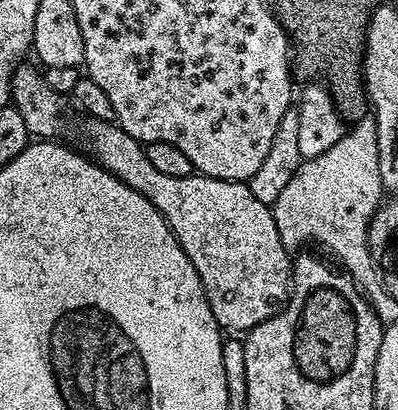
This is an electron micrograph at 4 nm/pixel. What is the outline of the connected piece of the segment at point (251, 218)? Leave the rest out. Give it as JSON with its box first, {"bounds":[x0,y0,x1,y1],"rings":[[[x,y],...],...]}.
{"bounds":[86,121,293,333],"rings":[[[91,121],[86,125],[91,134],[86,148],[90,158],[110,175],[117,176],[125,185],[129,185],[129,189],[137,189],[137,193],[145,196],[159,210],[181,249],[189,261],[193,261],[193,269],[197,269],[197,277],[201,277],[201,285],[220,328],[227,330],[228,327],[231,333],[246,333],[261,321],[271,318],[286,304],[293,282],[293,259],[287,256],[290,255],[288,248],[283,246],[277,233],[274,210],[258,200],[247,183],[214,179],[198,173],[192,173],[189,177],[168,177],[166,173],[153,169],[144,144],[129,137],[129,133],[125,133],[115,123]]]}

